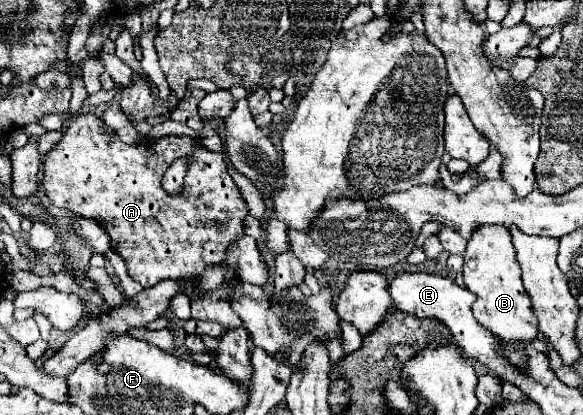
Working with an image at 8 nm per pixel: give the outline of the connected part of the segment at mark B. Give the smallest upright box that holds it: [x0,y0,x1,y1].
[464,225,538,367]

